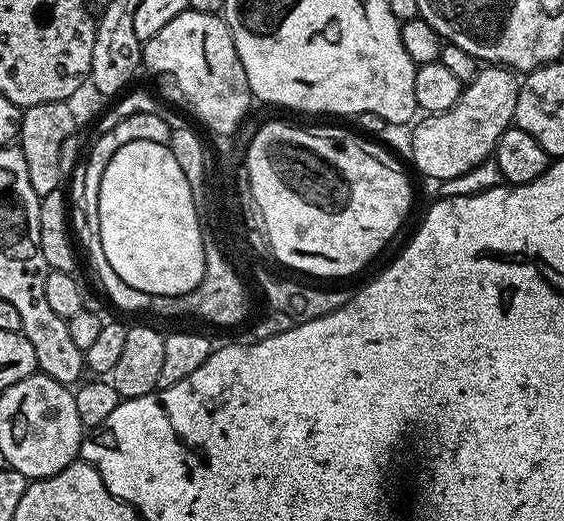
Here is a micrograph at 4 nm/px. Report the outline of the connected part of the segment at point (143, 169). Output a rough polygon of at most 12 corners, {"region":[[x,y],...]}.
{"region":[[157,139],[99,183],[104,264],[135,291],[199,287],[195,185]]}

